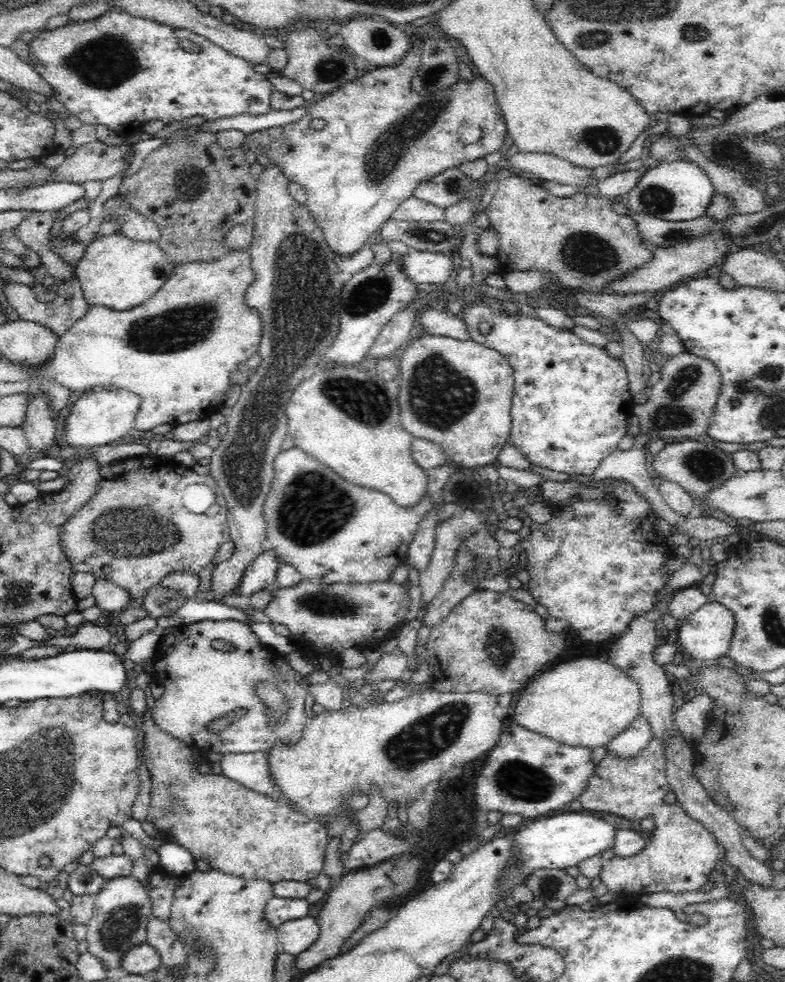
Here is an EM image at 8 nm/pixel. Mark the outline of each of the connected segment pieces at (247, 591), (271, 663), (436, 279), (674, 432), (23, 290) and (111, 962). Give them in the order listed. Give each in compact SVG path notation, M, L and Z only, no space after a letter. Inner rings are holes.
M273 551L262 552L242 574L242 580L235 594L240 597L250 597L265 589L272 592L279 590L280 587L276 581L278 566Z
M226 619L225 621L202 621L181 627L173 627L170 634L158 634L159 644L156 646L155 661L163 666L162 674L156 677L160 686L164 687L164 693L155 700L153 718L155 723L164 732L175 736L185 742L190 748L200 755L208 751L225 753L252 753L256 751L268 751L278 743L296 744L303 735L305 724L309 721L304 709L304 702L309 695L309 682L304 676L295 672L288 664L283 662L283 657L276 649L262 644L260 639L254 635L246 623ZM214 640L230 642L234 648L228 652L212 648ZM265 680L279 688L284 696L289 698L289 711L287 721L284 724L276 725L273 729L268 727L268 717L264 713L264 705L260 703L254 682ZM234 708L243 708L244 716L234 724L227 726L219 733L212 733L206 729L206 724L212 720L232 712Z
M410 250L401 258L408 278L416 284L431 284L438 287L454 272L452 258L444 252Z
M686 350L669 358L664 369L659 371L659 380L648 393L649 397L642 404L634 404L633 414L639 420L639 433L648 437L648 443L652 441L670 442L670 440L690 439L693 436L706 434L709 427L709 420L715 413L721 389L721 374L714 363L692 354Z
M74 274L72 278L65 282L57 283L57 297L48 303L38 301L36 294L32 292L32 286L16 283L13 281L3 280L2 292L6 297L8 306L16 310L19 319L24 321L36 322L46 328L51 328L55 336L62 336L66 331L70 330L82 316L86 314L90 304L84 298L82 283Z
M131 874L116 876L104 882L102 890L93 895L93 912L87 923L88 952L105 962L106 966L118 966L122 956L136 944L147 939L147 926L152 916L149 892L142 882Z

